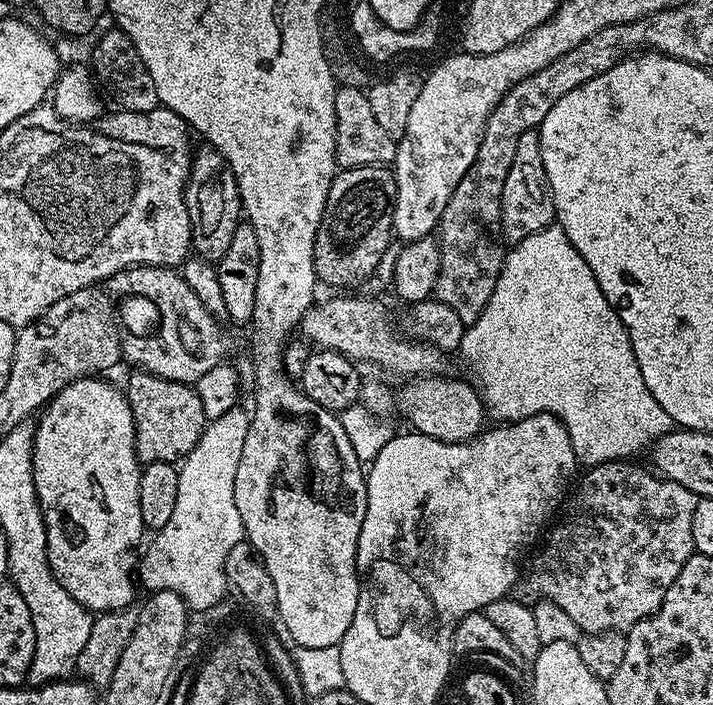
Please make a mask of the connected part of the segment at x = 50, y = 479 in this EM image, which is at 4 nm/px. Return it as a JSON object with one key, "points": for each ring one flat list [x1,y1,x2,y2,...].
{"points":[[86,376,67,384,44,405,39,413,40,421,35,421,32,437,34,490,36,501,44,511,48,565,66,594,96,614,126,608,133,603,128,571,134,568,132,551,141,547,146,536,142,510,138,510,142,465,136,456,134,418,127,395,104,380,107,379]]}

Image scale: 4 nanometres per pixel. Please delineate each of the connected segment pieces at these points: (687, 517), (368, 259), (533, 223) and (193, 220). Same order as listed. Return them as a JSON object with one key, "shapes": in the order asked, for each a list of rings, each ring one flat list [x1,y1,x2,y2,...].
{"shapes":[[[607,460,604,464,594,464,587,469,588,472,584,477,579,477,578,483,575,485,576,493,567,501,566,507,563,509,564,517,560,520,560,525,556,529,553,527,547,533,546,541,548,545,540,552,540,557,536,560,536,565,532,568,532,573,528,576,528,588,533,592,533,597,541,600,549,600,554,602,554,606,562,606,562,610,566,610,566,614,570,614,570,618,574,618,574,622,580,627,581,633,586,632,622,632,627,633,629,628,633,628,638,622,642,622,647,616,653,616,662,606,662,602,666,598,666,590,670,590,670,586,674,582,674,578,678,578,678,574,682,570,682,566,696,552,694,546,694,506,697,497,690,490,686,490,686,486,678,486,678,482,673,480,665,480,663,476,655,471,649,470,647,467,639,468,634,462,625,462,624,460]],[[371,164,365,168,345,168,337,171,326,198,326,210,314,238,314,270,321,285,329,284,332,290,348,290,351,284,371,277,380,265,380,259,393,243,392,201,396,199,396,177,388,166]],[[533,130,518,138,518,146,514,149,514,162,510,162,510,170,506,174,506,182,502,186,502,226,503,235,515,242,526,238,532,232,550,226,556,219,556,207,550,190,550,182,546,178,546,170,542,166,542,146,539,131]],[[200,146,195,149,188,185,184,187,184,201,190,214,192,252,203,260,220,261,230,247,234,230,242,222,242,205,234,174,214,148]]]}

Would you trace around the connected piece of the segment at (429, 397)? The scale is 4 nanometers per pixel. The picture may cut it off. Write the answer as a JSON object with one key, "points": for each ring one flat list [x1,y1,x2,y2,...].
{"points":[[417,376,398,388,398,412,409,420,411,427,430,438,461,444,473,440,485,427,484,403,467,379,450,380,448,376]]}

